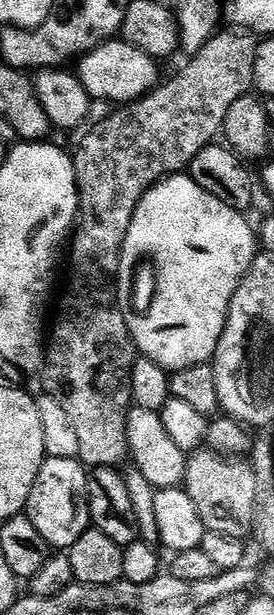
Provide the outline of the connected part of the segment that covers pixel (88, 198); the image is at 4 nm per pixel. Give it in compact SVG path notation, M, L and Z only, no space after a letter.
M239 29L221 30L213 35L210 41L197 54L191 56L188 64L177 73L173 79L161 82L152 88L148 94L136 100L135 103L123 104L113 115L108 115L101 121L97 127L89 126L83 132L84 140L80 143L80 148L74 151L74 162L76 164L76 188L80 194L80 213L76 217L76 226L74 234L70 239L70 248L72 247L72 264L68 267L68 284L64 287L64 296L60 299L60 308L56 311L56 324L51 324L50 334L46 339L46 354L44 356L44 366L42 376L44 375L44 388L47 394L62 397L62 402L70 421L74 425L74 430L78 432L78 458L85 468L99 469L102 467L119 468L123 459L129 458L128 449L128 413L133 406L132 401L132 365L138 358L138 352L130 342L128 326L124 320L124 312L118 306L118 296L116 293L116 277L120 274L120 247L124 244L126 233L130 229L130 221L136 212L136 206L142 201L144 194L149 191L155 183L161 183L164 179L169 179L172 175L178 175L187 172L188 166L198 157L198 153L203 147L209 147L211 143L217 142L218 136L224 130L226 113L230 107L239 98L249 94L254 87L254 61L256 60L256 49L258 46L257 36L251 33L245 33Z

